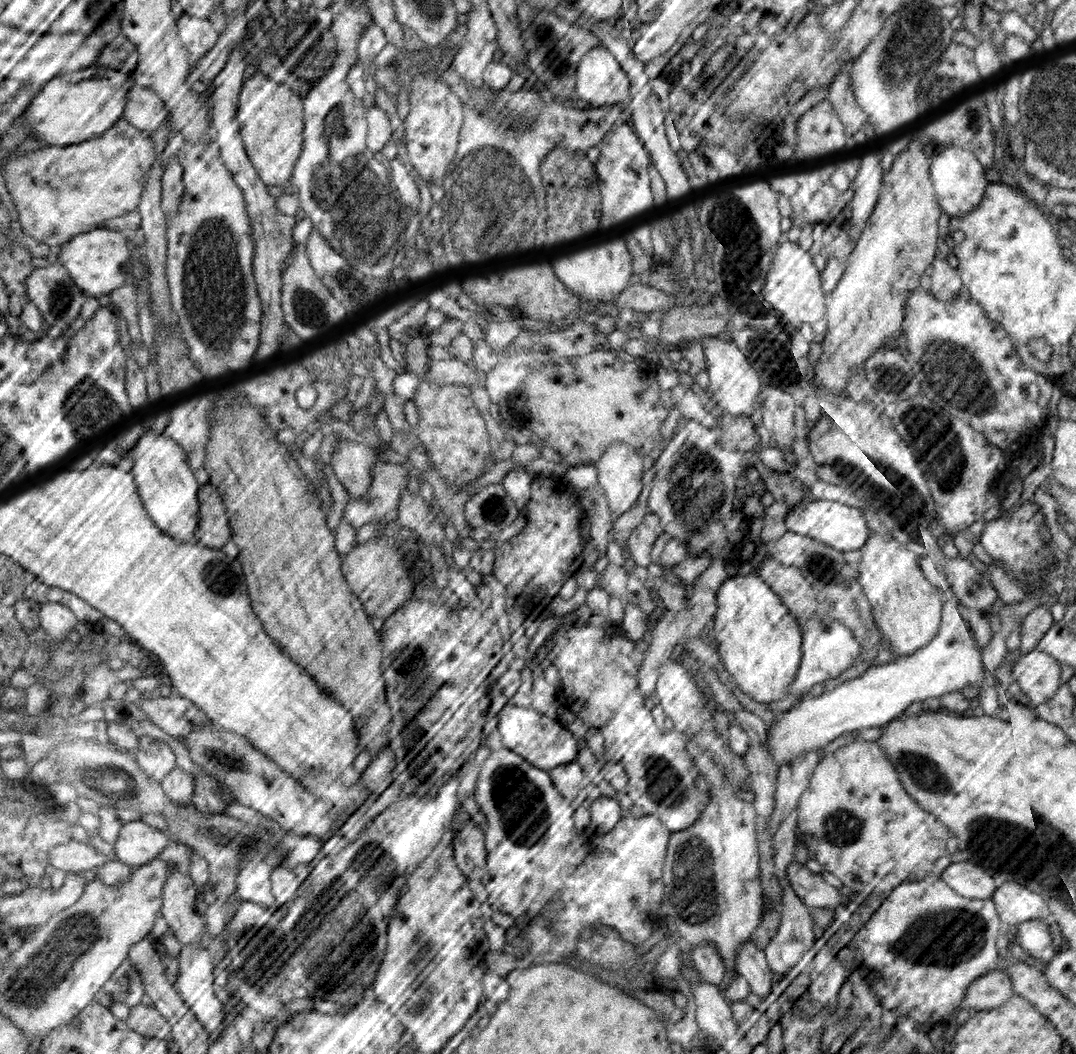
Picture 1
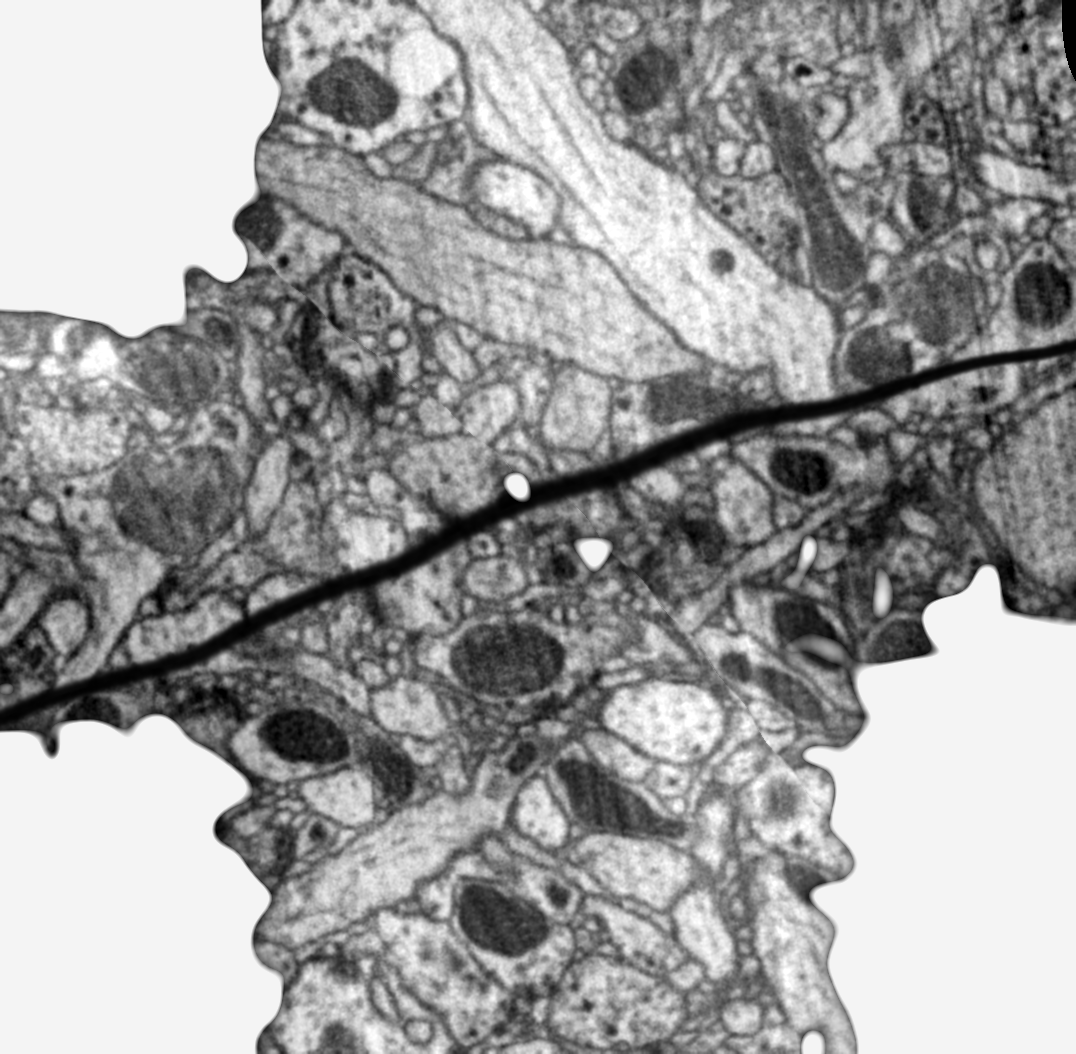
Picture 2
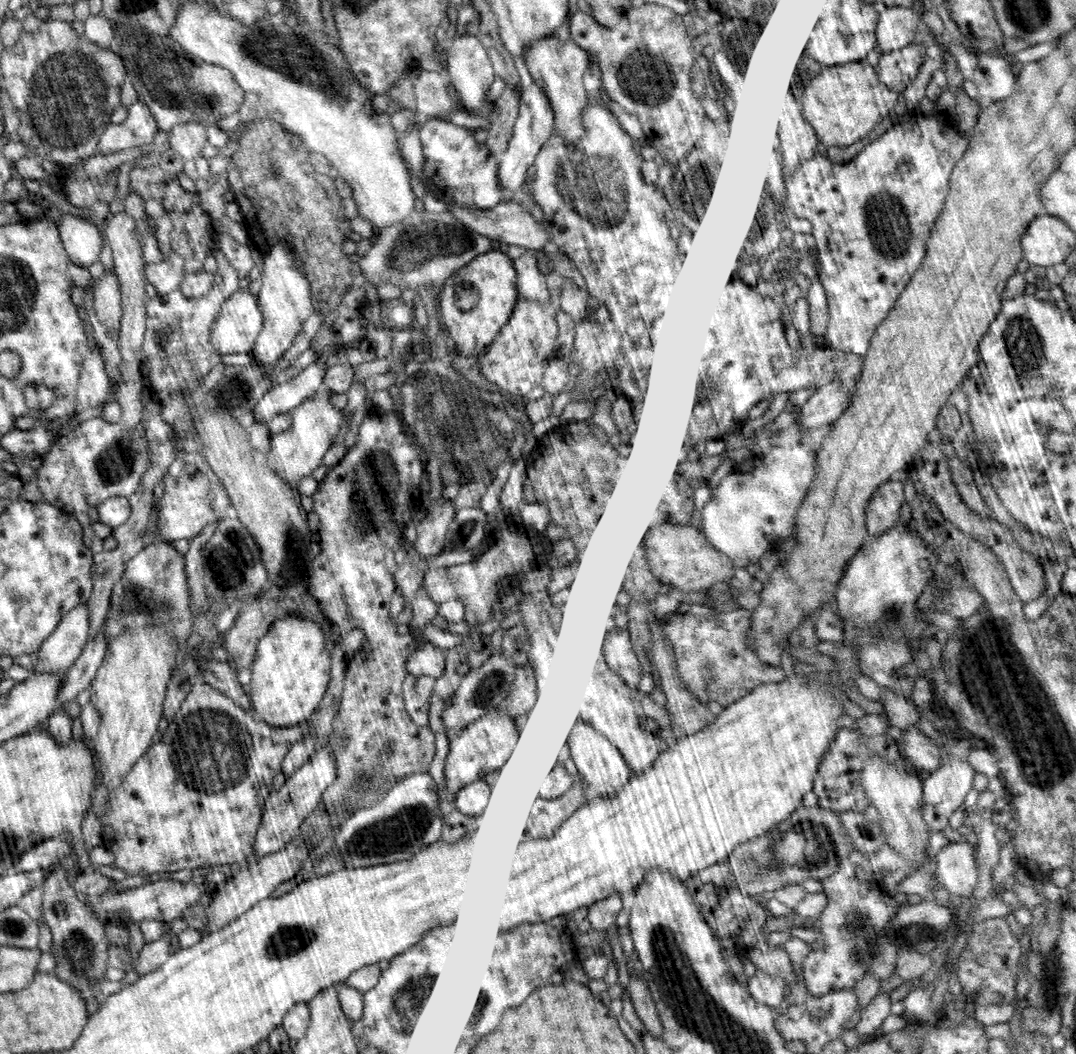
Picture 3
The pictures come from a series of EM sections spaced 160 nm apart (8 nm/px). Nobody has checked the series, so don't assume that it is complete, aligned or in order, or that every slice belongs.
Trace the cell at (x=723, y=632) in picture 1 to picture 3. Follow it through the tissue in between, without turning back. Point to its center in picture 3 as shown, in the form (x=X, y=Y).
(x=290, y=673)

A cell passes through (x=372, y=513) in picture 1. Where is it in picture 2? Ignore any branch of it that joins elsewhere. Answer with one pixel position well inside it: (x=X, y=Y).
(x=483, y=415)

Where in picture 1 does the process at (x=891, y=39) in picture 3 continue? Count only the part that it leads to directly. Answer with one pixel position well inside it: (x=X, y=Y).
(x=199, y=35)

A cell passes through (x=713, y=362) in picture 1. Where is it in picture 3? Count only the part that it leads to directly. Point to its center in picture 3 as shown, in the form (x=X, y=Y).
(x=315, y=425)

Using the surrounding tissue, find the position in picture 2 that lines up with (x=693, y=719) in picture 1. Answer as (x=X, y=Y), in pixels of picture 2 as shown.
(x=737, y=657)

